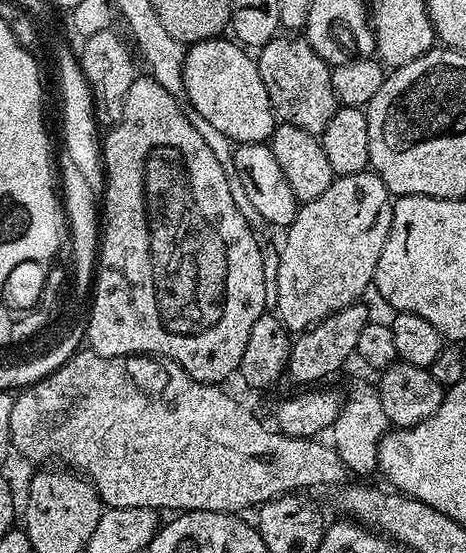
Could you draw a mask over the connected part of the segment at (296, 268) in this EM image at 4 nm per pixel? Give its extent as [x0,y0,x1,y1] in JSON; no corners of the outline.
[274,171,393,335]

